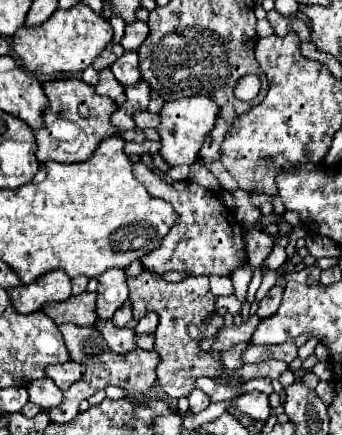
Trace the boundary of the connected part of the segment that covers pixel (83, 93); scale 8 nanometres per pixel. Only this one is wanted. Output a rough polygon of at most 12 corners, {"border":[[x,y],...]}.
{"border":[[78,78],[46,80],[36,158],[84,162],[116,104]]}

